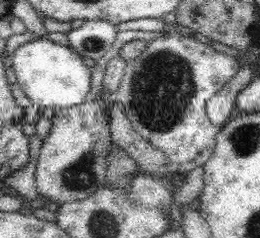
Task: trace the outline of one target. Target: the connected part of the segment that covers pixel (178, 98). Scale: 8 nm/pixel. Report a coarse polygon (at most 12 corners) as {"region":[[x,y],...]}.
{"region":[[179,32],[127,61],[116,97],[175,172],[203,167],[206,102],[242,67]]}

